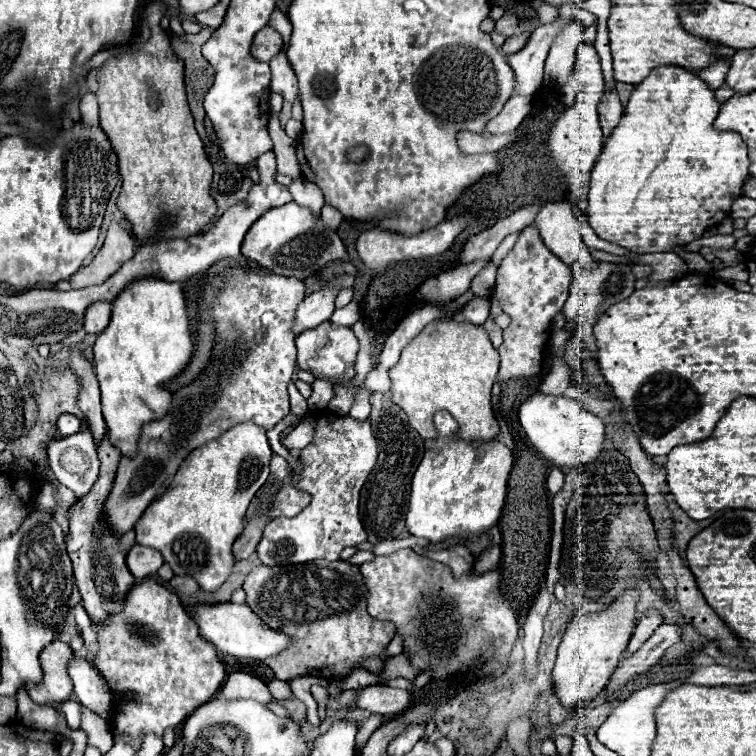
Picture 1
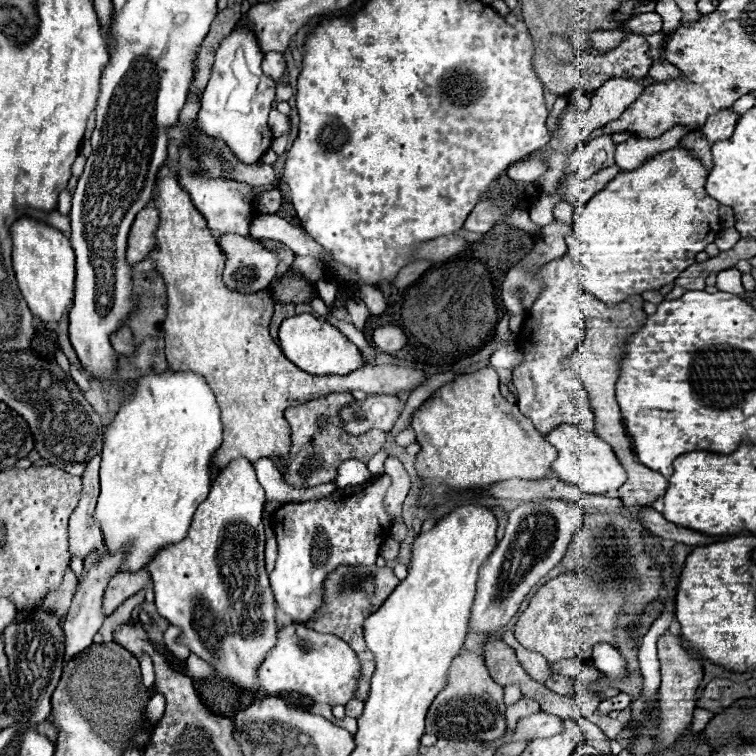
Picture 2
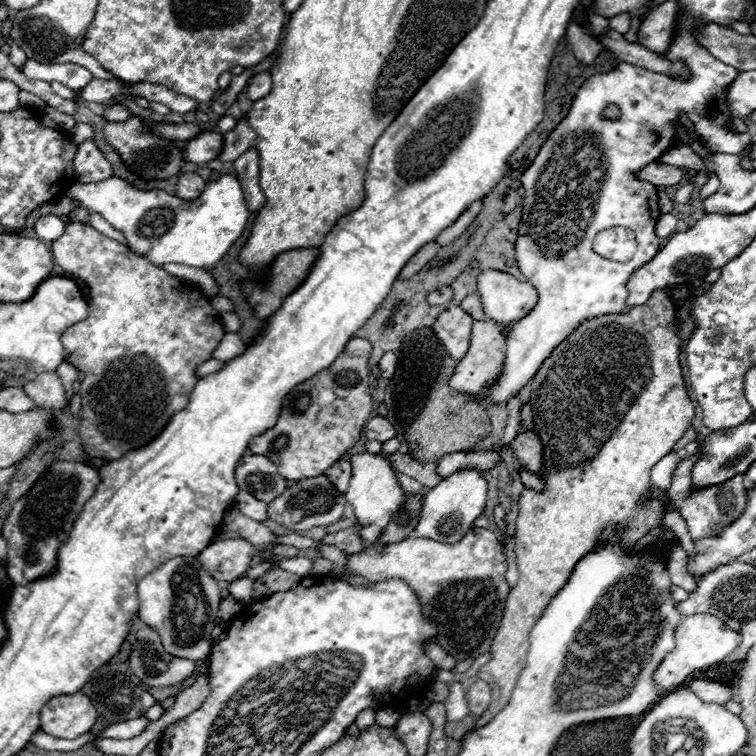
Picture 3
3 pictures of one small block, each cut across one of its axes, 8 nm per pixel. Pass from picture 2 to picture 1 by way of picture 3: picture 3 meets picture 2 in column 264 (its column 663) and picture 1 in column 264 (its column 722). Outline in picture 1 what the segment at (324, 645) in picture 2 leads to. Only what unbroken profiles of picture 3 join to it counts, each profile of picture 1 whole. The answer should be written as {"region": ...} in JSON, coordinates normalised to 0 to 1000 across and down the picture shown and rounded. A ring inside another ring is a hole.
{"region":[[[286,796],[286,799],[257,799],[254,802],[254,817],[265,831],[265,839],[278,847],[291,862],[307,865],[312,870],[333,870],[333,873],[349,873],[370,865],[376,857],[381,857],[381,841],[373,836],[365,836],[354,831],[331,804],[328,799],[312,799],[312,796]]]}

